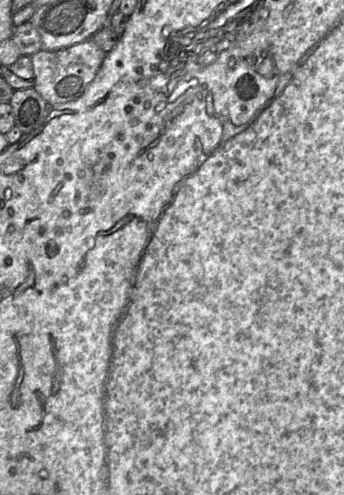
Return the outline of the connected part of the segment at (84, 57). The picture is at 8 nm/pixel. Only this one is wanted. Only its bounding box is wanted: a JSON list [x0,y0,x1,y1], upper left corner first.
[31,38,105,105]

